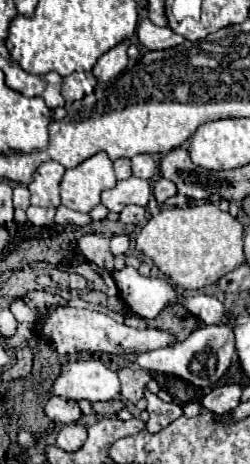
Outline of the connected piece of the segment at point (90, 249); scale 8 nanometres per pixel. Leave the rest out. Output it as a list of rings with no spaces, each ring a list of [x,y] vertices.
[[[83,235],[79,239],[79,247],[89,263],[111,271],[114,267],[114,257],[109,250],[109,241],[110,239],[103,235]]]

